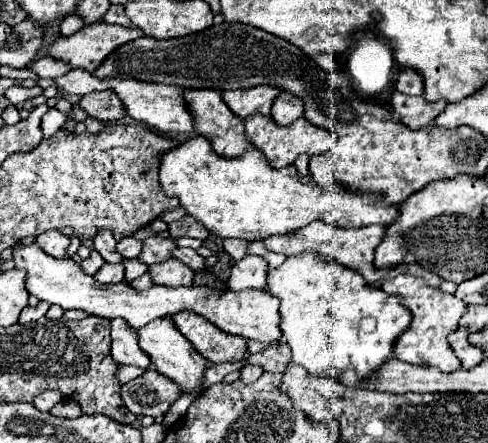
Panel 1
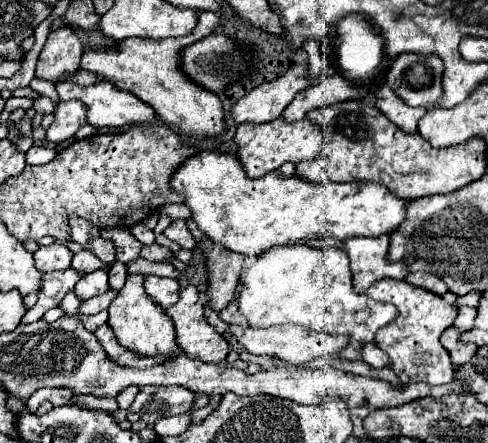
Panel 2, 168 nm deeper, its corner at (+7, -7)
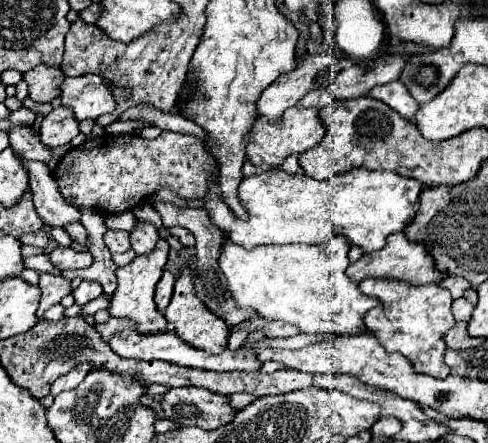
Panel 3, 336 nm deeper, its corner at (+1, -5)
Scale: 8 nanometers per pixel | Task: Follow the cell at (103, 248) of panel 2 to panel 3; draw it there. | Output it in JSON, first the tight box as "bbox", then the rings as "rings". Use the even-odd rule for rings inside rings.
{"bbox":[66,222,90,244],"rings":[[[74,222],[74,224],[66,226],[66,232],[74,238],[74,242],[80,242],[80,244],[88,244],[88,240],[90,240],[86,228],[80,222]]]}

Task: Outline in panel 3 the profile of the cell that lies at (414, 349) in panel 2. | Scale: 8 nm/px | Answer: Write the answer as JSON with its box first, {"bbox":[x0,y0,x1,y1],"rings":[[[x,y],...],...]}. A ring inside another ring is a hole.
{"bbox":[358,278,454,378],"rings":[[[382,278],[362,280],[358,288],[366,296],[378,296],[378,300],[382,302],[382,306],[366,314],[366,326],[370,326],[370,332],[388,352],[400,352],[402,356],[406,356],[412,362],[414,370],[418,370],[420,374],[430,374],[434,378],[446,378],[450,374],[450,368],[444,364],[444,334],[454,326],[454,316],[450,312],[452,296],[446,288],[438,284],[412,286],[406,282],[402,284]]]}

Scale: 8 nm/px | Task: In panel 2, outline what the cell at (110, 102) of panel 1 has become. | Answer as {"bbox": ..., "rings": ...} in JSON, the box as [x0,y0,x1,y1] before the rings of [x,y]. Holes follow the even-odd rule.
{"bbox":[46,100,86,142],"rings":[[[72,100],[72,102],[60,102],[54,112],[54,122],[46,130],[46,140],[50,142],[64,142],[72,138],[82,126],[86,124],[86,112],[84,104]]]}

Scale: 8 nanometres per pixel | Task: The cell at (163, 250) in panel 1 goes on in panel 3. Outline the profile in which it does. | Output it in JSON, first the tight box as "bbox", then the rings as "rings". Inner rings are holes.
{"bbox":[104,230,130,254],"rings":[[[108,230],[104,234],[104,242],[106,242],[106,246],[110,248],[112,254],[126,252],[126,250],[130,250],[130,232],[124,232],[124,230]]]}

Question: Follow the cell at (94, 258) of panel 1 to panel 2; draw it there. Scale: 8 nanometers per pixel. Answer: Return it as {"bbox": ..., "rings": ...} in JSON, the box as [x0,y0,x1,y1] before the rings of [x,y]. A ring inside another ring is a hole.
{"bbox":[22,268,82,324],"rings":[[[72,268],[44,274],[38,294],[38,302],[24,314],[22,324],[36,322],[44,316],[46,310],[58,306],[66,293],[74,289],[74,284],[80,280],[80,276],[82,274],[72,270]]]}

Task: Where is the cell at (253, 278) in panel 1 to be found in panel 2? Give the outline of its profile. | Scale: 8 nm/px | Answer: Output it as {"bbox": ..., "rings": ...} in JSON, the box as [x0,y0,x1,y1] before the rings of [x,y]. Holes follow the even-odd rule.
{"bbox":[220,300,250,326],"rings":[[[232,300],[232,304],[228,304],[228,308],[224,308],[224,312],[220,312],[220,318],[226,324],[238,324],[238,326],[250,326],[246,318],[242,318],[242,314],[236,308],[236,300]]]}

